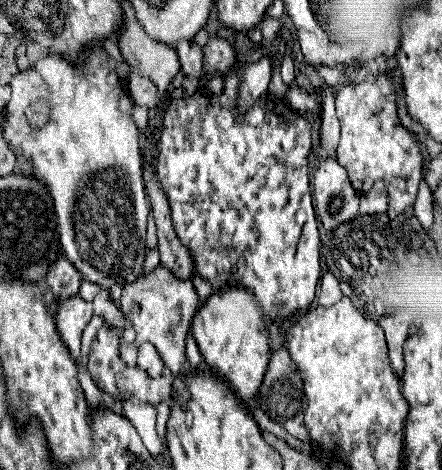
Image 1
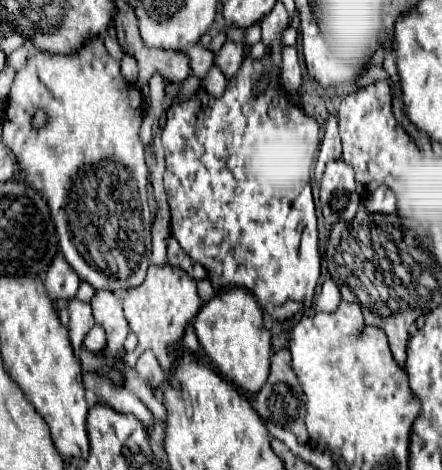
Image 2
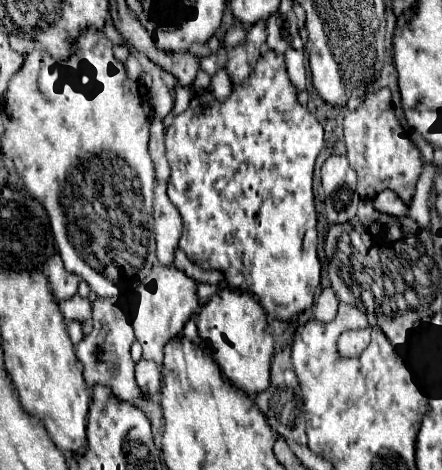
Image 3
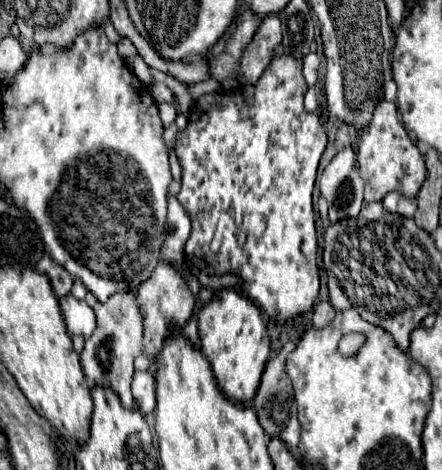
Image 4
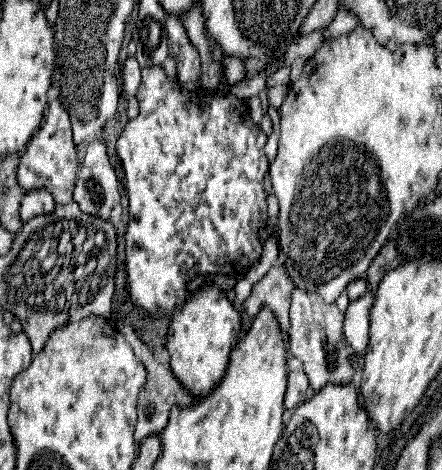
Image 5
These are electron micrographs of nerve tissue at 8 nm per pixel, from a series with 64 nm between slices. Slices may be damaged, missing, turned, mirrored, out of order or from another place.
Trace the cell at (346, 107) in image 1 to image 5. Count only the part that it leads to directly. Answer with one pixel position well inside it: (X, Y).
(49, 162)

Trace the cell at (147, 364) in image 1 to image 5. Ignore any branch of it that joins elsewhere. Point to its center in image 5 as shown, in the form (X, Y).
(296, 389)

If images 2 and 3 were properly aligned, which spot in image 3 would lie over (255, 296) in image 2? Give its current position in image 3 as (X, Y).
(255, 296)

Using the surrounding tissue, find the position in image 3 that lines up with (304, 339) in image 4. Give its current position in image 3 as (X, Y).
(308, 338)

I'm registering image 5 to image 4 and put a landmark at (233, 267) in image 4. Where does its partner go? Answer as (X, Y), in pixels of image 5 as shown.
(209, 265)

